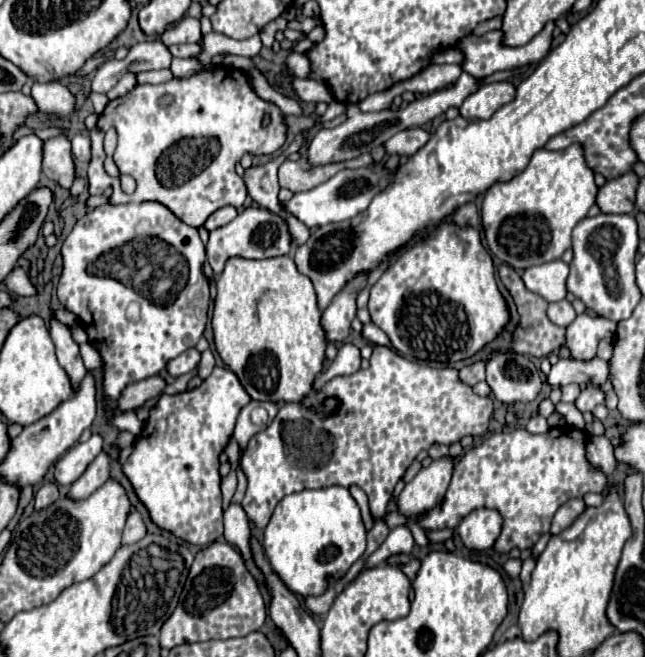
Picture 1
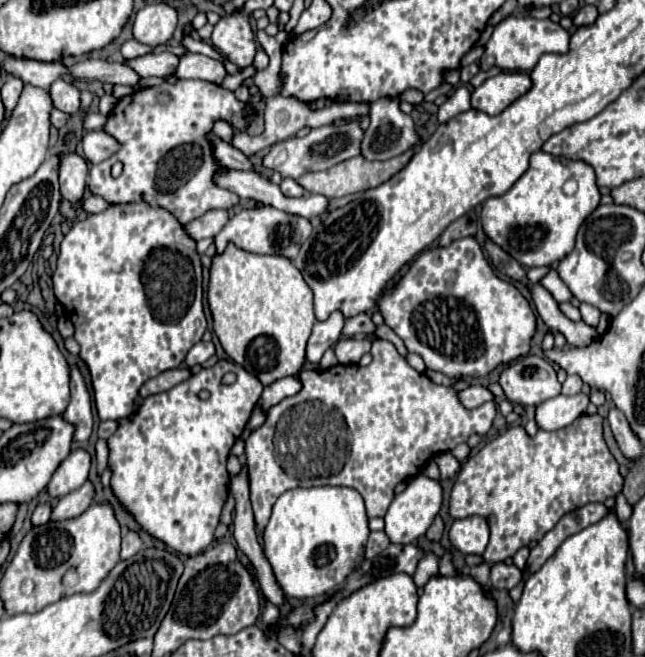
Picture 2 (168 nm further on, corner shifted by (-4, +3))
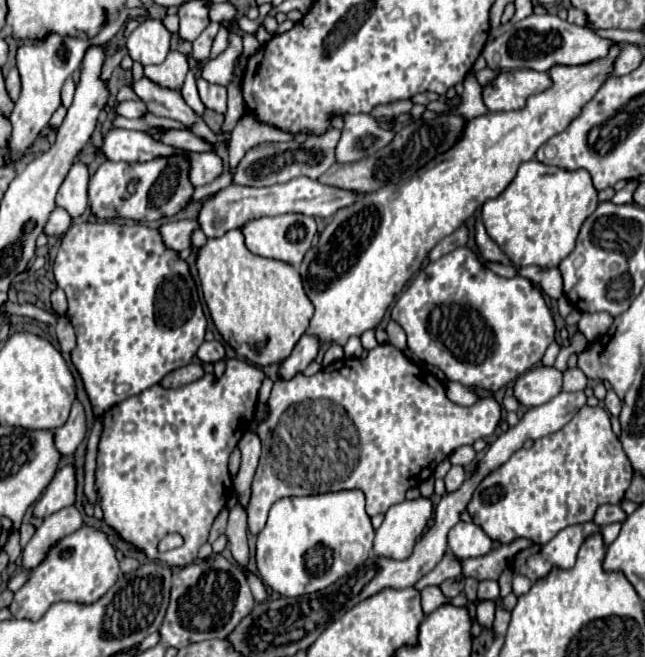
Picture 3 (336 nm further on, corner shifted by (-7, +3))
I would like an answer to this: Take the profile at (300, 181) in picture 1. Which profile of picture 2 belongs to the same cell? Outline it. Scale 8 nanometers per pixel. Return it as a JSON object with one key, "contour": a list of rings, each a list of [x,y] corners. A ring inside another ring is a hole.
{"contour":[[[419,143],[413,145],[413,149],[407,149],[405,153],[393,157],[393,159],[387,159],[387,161],[367,161],[363,159],[361,155],[357,157],[351,157],[349,161],[343,161],[343,163],[337,163],[333,165],[331,169],[327,171],[317,171],[317,173],[307,173],[303,175],[301,179],[297,179],[299,185],[303,185],[309,193],[321,193],[325,197],[345,197],[345,195],[353,195],[353,193],[361,193],[361,191],[367,191],[367,189],[373,189],[385,181],[389,181],[389,177],[397,175],[407,163],[409,163],[409,157],[413,157],[415,149],[419,149]]]}

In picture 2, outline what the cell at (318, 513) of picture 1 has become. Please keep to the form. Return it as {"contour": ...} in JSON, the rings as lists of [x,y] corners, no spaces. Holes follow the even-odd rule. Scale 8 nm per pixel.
{"contour":[[[311,487],[285,491],[273,505],[273,515],[263,531],[263,551],[273,569],[273,575],[287,597],[313,599],[329,593],[345,581],[363,557],[363,547],[369,537],[367,513],[363,497],[351,487]]]}

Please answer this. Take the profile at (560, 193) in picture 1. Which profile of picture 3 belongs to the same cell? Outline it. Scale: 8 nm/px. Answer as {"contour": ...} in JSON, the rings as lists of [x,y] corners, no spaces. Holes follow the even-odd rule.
{"contour":[[[532,159],[520,165],[518,175],[502,195],[498,195],[496,199],[488,199],[484,203],[482,221],[486,225],[488,235],[500,245],[500,249],[510,257],[510,261],[516,267],[526,267],[526,265],[556,267],[566,255],[572,253],[582,223],[586,221],[588,215],[594,213],[596,207],[598,207],[598,191],[594,189],[592,177],[586,169],[568,171],[560,167],[548,167],[538,159]]]}

